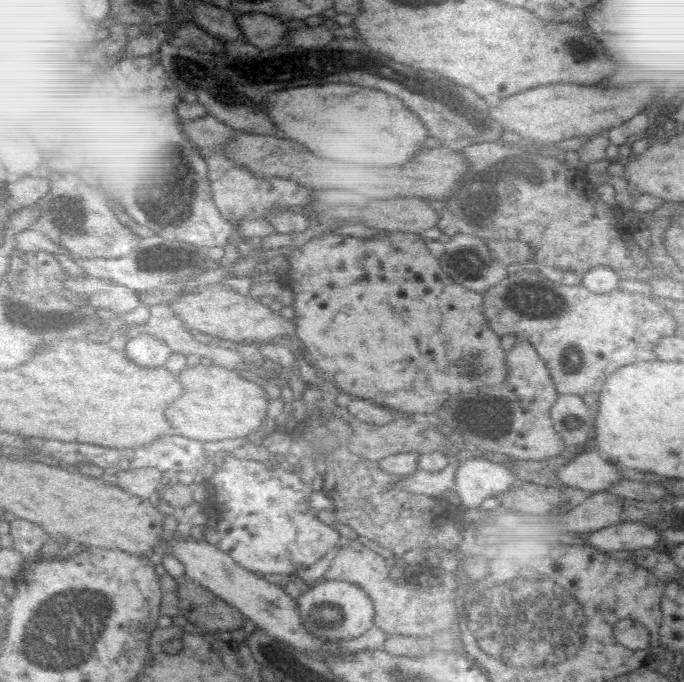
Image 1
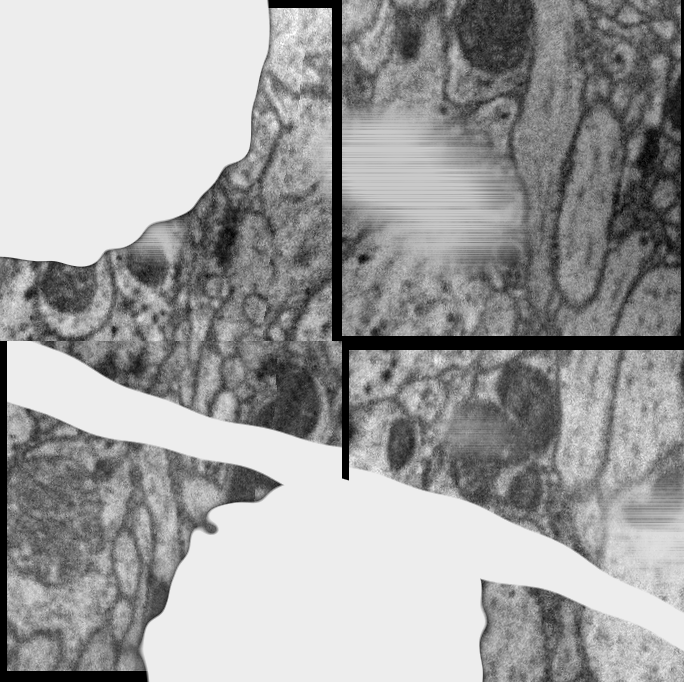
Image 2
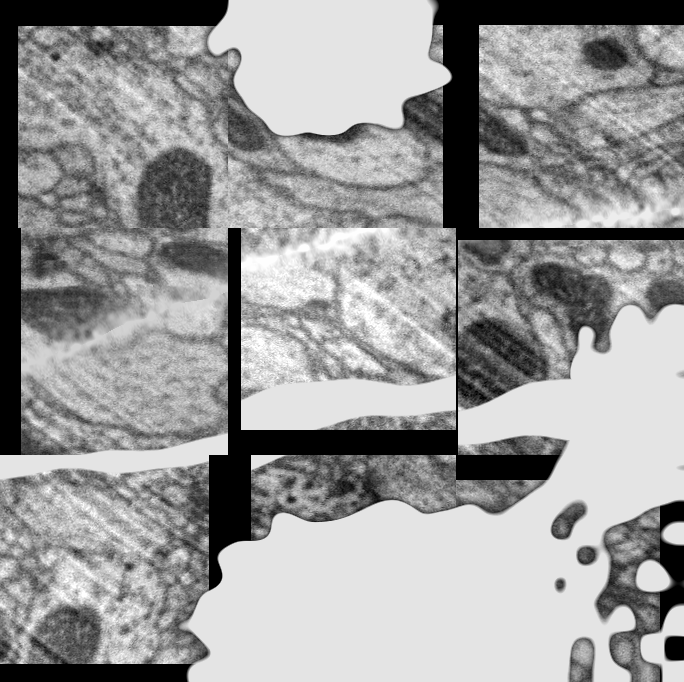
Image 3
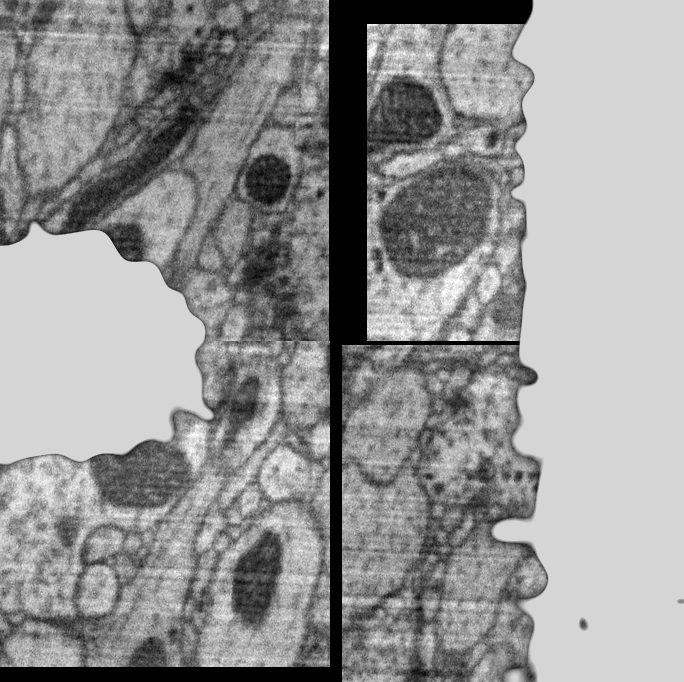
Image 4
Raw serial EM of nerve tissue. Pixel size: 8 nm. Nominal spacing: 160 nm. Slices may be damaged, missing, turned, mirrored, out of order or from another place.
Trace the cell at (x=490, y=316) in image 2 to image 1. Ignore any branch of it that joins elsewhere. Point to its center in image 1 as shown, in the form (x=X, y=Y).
(x=399, y=215)

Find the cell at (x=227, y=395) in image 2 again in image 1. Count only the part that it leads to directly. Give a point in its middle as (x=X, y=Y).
(x=477, y=480)

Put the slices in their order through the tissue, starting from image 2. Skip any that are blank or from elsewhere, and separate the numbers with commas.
2, 1, 3, 4

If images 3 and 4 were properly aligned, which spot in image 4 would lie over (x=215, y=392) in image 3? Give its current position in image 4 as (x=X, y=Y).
(x=372, y=511)

